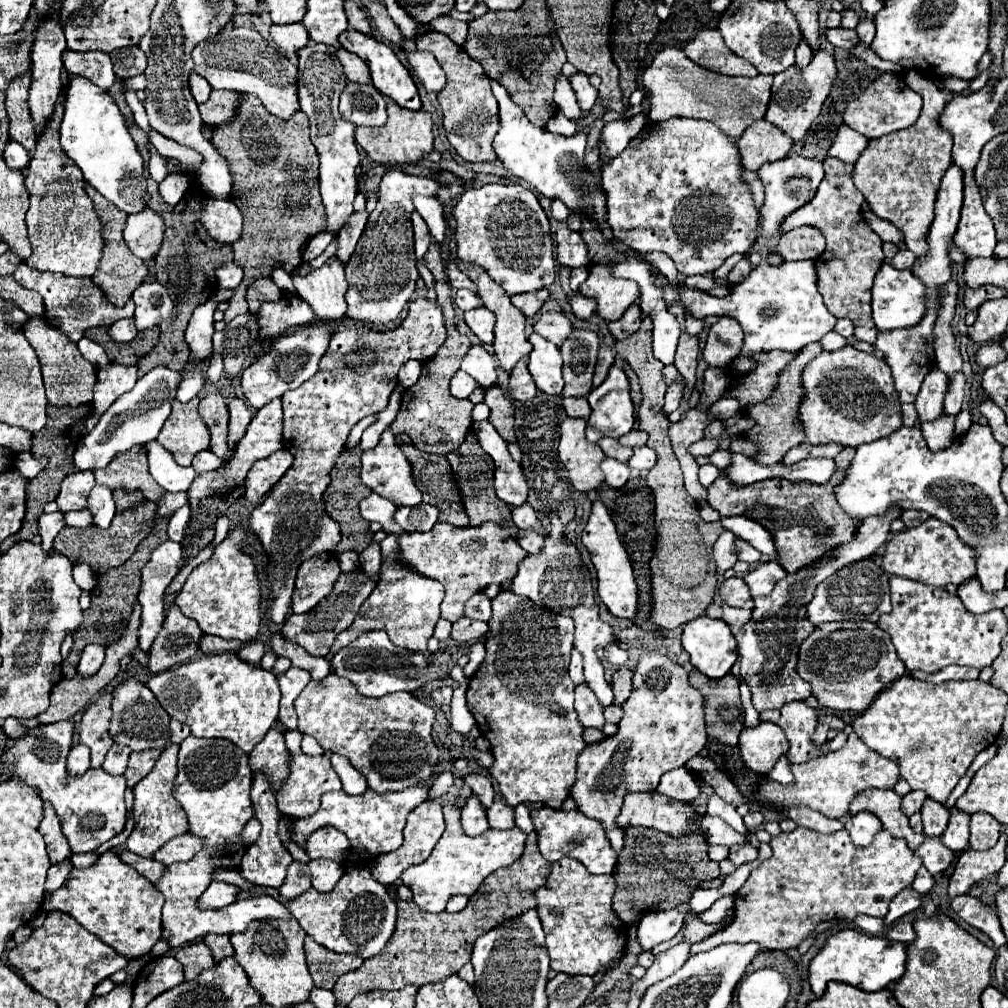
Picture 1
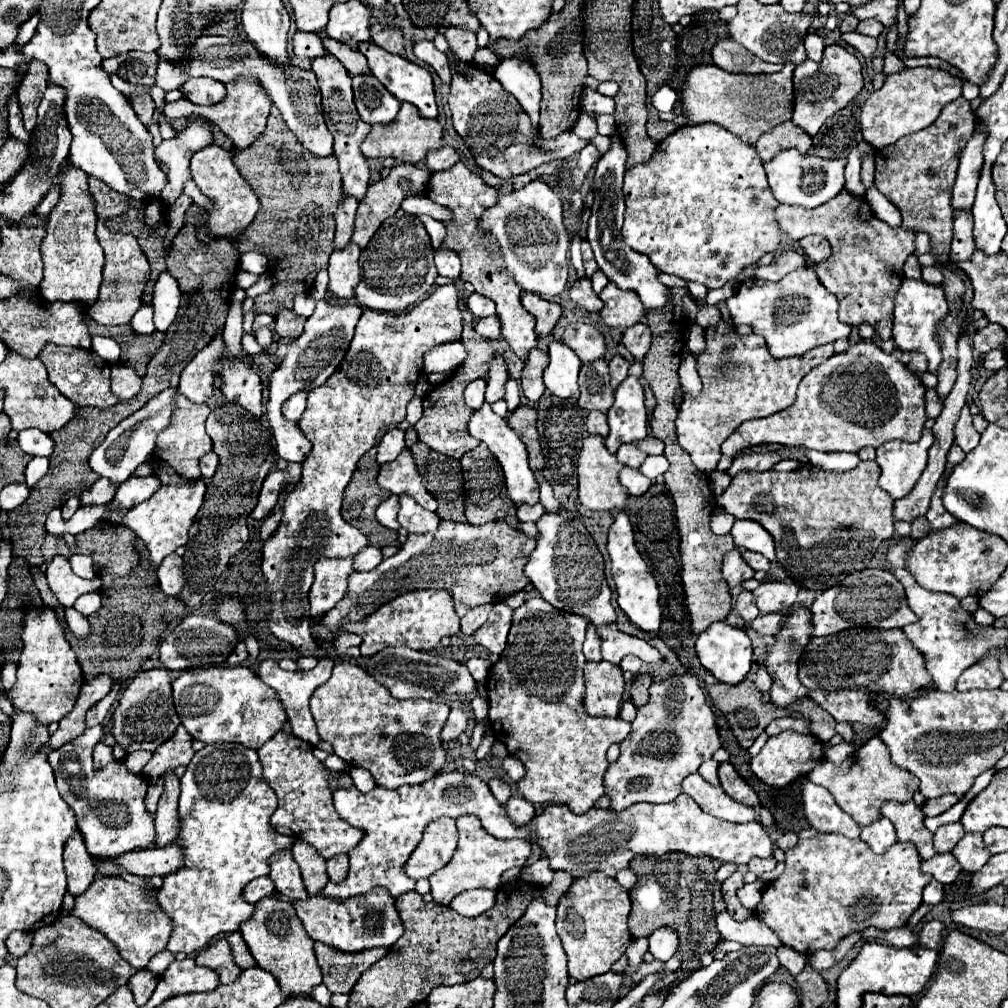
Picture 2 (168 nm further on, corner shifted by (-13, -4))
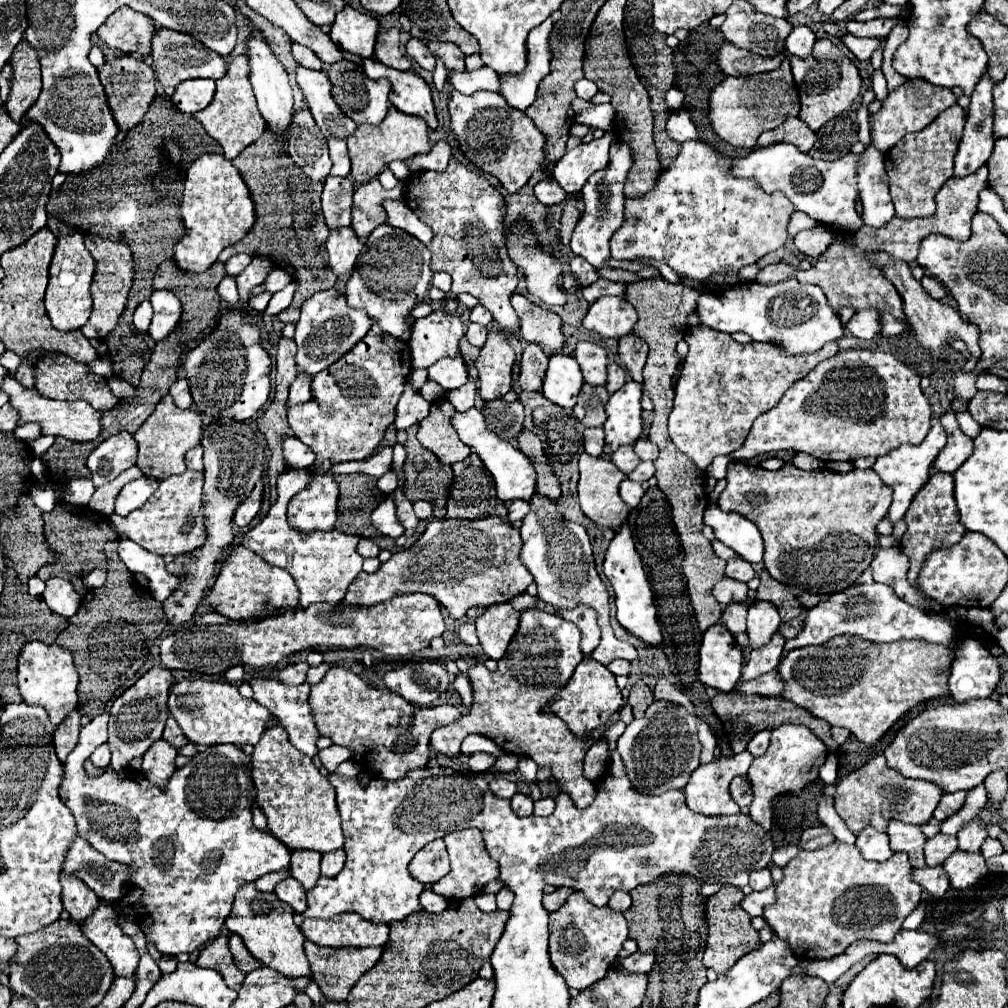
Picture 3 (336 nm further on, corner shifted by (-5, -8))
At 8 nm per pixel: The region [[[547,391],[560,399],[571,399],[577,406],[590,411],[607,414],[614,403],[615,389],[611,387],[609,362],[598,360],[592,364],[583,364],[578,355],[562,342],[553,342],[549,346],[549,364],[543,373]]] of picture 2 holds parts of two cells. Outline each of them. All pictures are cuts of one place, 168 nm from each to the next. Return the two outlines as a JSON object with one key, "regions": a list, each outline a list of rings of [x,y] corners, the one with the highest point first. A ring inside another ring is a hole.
{"regions":[[[[562,342],[549,346],[549,364],[544,370],[543,380],[547,391],[560,399],[579,399],[579,374],[582,361],[578,355]]],[[[598,360],[583,364],[579,374],[579,399],[577,406],[590,411],[607,414],[614,403],[615,389],[611,387],[609,362]]]]}

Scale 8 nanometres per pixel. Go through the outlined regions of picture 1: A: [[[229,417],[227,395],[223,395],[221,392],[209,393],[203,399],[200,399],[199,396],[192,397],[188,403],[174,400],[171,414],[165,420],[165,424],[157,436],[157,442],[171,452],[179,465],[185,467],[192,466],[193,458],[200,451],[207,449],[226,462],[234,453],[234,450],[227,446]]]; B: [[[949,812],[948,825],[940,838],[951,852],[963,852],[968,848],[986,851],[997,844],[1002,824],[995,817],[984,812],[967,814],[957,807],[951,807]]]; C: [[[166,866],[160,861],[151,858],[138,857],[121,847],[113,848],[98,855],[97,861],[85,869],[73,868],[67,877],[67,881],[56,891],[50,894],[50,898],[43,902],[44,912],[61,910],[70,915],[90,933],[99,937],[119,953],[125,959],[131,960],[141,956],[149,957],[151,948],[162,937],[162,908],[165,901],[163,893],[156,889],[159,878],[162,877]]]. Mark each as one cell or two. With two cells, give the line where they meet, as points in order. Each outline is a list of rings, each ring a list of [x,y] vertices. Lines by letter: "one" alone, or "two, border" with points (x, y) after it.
A: two, border (201, 399), (198, 402), (197, 410), (208, 428), (210, 436), (209, 448)
B: two, border (971, 815), (969, 818), (969, 847)
C: two, border (119, 849), (120, 857), (153, 884)

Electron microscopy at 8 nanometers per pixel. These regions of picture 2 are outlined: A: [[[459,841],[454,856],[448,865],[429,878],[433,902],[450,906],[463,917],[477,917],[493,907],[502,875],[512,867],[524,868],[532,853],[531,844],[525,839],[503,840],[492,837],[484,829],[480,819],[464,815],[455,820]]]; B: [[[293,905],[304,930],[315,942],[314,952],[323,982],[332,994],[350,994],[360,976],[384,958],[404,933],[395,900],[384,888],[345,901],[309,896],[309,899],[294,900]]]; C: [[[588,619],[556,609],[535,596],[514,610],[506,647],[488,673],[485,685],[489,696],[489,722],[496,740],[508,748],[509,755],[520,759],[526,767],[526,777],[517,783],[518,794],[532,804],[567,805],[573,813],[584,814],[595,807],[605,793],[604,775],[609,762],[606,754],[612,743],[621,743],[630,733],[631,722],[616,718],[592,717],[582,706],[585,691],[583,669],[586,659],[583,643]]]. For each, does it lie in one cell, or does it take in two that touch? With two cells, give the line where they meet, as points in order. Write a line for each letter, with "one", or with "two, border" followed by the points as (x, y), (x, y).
A: two, border (496, 890), (491, 888), (473, 888), (462, 891), (449, 903), (450, 905)
B: two, border (315, 942), (323, 942), (333, 948), (347, 952), (355, 952), (371, 947), (388, 948)
C: one

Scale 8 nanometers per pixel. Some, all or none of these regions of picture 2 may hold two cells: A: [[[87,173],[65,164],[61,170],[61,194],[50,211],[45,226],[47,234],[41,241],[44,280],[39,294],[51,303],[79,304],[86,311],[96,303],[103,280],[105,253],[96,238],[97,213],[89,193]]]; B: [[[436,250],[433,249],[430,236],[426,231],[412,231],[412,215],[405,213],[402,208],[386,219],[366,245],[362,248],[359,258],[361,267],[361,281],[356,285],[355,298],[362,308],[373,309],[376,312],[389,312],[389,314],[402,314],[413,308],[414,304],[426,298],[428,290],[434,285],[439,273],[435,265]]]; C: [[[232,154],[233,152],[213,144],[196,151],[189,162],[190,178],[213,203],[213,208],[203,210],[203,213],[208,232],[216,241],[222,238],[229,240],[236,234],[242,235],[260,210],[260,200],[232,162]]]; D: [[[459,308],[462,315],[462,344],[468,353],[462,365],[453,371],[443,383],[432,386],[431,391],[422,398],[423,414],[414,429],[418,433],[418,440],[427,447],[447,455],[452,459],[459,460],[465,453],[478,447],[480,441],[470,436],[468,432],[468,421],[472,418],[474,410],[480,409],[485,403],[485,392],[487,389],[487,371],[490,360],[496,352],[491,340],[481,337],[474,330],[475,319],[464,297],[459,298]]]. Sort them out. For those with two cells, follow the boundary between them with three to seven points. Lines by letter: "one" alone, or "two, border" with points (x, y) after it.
A: one
B: one
C: one
D: two, border (485, 377), (478, 377), (472, 380), (462, 393), (464, 401), (473, 410)

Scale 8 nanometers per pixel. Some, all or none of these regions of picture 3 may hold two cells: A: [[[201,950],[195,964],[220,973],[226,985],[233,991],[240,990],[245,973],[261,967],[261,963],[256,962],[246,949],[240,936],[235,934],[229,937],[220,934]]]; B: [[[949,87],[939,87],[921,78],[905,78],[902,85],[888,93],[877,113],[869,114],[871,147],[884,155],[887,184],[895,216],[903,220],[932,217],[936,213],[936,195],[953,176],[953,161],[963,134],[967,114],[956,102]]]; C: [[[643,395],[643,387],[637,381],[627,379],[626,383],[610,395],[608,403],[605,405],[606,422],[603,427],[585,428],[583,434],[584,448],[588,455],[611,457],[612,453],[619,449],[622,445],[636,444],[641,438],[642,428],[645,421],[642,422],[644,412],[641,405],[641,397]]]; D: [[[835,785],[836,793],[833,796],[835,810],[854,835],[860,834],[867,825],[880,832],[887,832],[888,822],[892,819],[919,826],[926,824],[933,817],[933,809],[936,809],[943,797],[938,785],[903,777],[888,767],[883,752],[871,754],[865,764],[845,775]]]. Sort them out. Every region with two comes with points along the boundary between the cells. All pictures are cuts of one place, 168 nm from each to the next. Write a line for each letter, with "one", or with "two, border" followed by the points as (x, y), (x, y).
A: two, border (229, 937), (227, 947), (233, 963), (244, 973)
B: two, border (956, 103), (948, 106), (920, 130), (908, 132), (902, 136), (883, 154)
C: two, border (603, 427), (604, 441), (603, 455)
D: one

